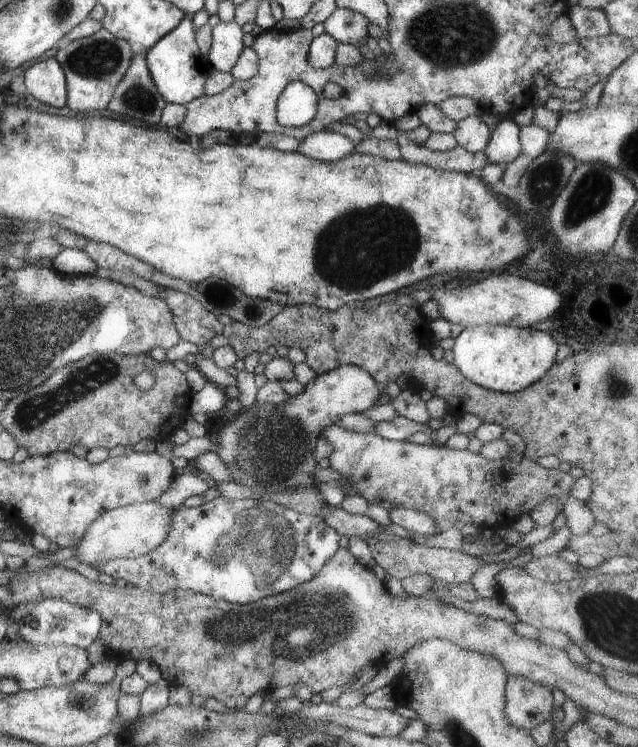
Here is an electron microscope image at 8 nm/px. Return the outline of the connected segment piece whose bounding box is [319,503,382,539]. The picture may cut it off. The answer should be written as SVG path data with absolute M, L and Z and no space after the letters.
M325 504L325 508L321 508L319 518L333 528L339 536L343 534L347 537L358 536L365 539L367 536L373 536L377 532L381 532L381 526L366 515L350 514L341 510L339 506L333 507Z

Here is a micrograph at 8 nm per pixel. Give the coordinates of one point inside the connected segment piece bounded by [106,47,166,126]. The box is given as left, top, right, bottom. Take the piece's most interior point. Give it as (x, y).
(135, 96)

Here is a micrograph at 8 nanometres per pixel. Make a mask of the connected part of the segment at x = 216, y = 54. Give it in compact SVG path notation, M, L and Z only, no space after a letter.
M221 22L212 28L212 41L207 55L208 62L217 72L230 73L241 50L243 30L237 22Z

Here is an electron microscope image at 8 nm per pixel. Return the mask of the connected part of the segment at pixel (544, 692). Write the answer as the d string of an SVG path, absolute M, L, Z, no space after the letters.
M507 677L505 700L503 712L507 722L528 731L543 724L552 711L550 689L521 677Z

